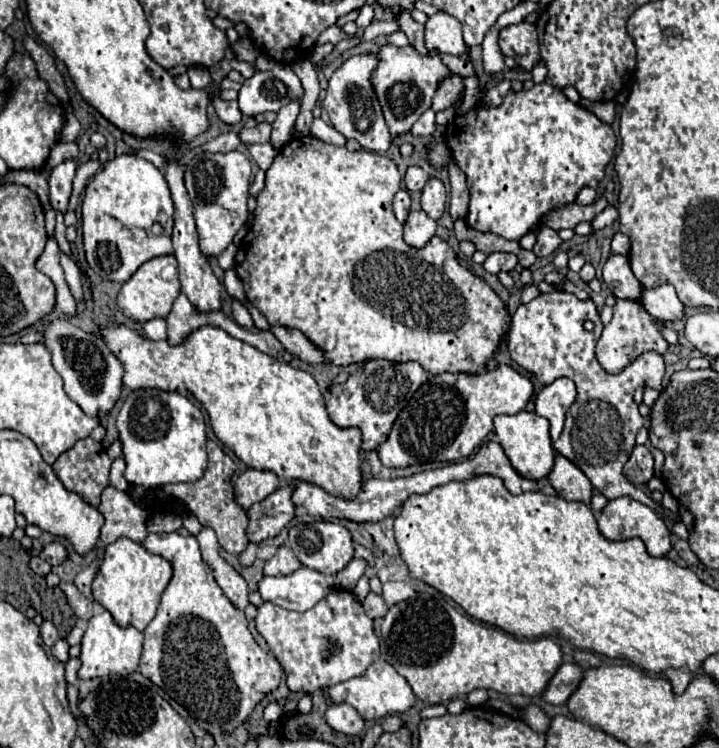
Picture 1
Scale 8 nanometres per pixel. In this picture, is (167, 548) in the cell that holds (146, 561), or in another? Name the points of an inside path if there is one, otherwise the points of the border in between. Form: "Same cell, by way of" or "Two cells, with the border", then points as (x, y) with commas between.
Two cells, with the border (141, 544), (148, 552), (168, 560), (173, 568), (172, 580), (169, 581), (168, 587), (162, 594), (156, 617), (146, 626), (143, 632)

